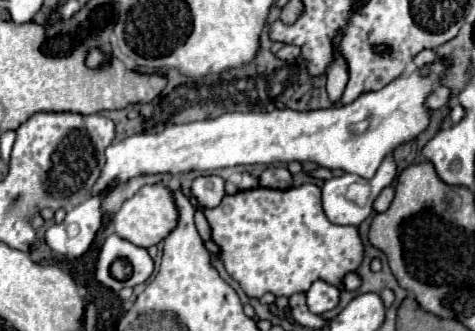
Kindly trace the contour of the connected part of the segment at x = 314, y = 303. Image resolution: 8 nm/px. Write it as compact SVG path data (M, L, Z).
M318 280L318 282L314 282L314 284L310 286L310 290L306 292L306 298L308 298L308 308L310 308L310 312L314 312L314 314L324 314L324 312L332 310L332 308L338 304L340 288L330 286L330 284Z

